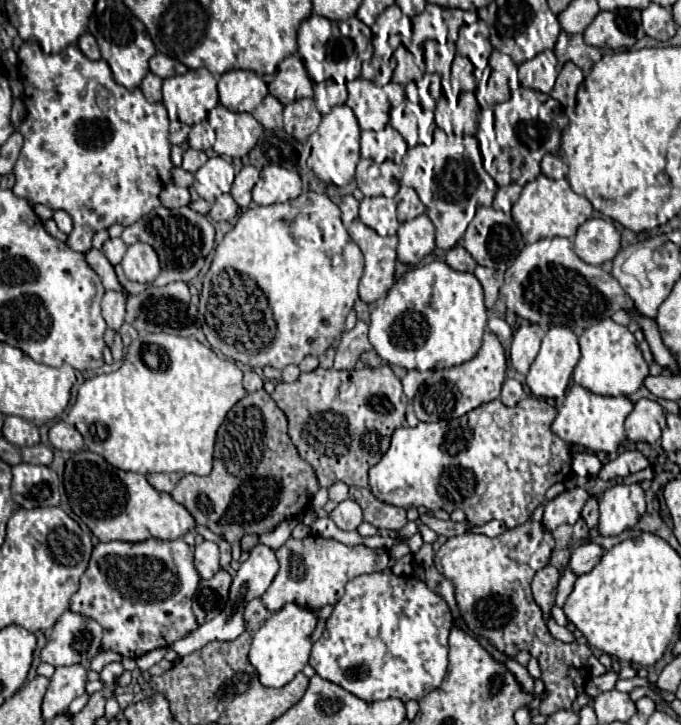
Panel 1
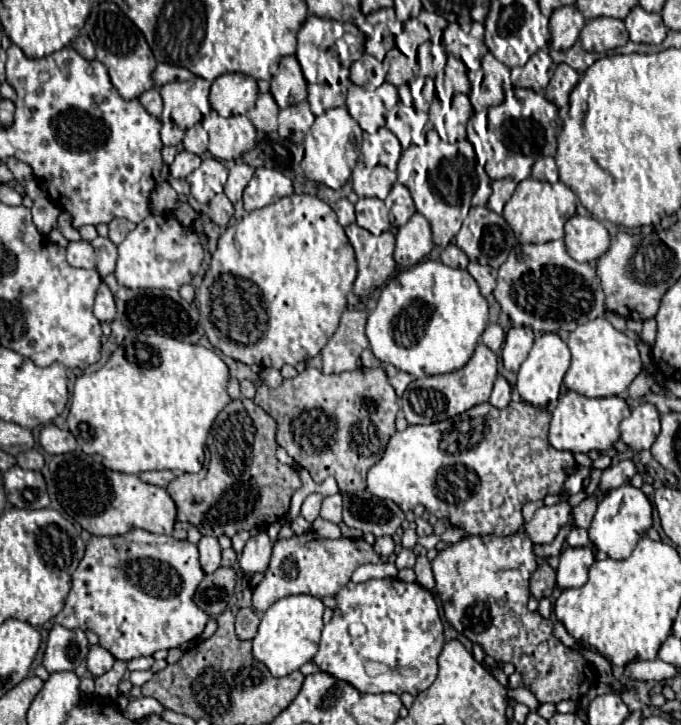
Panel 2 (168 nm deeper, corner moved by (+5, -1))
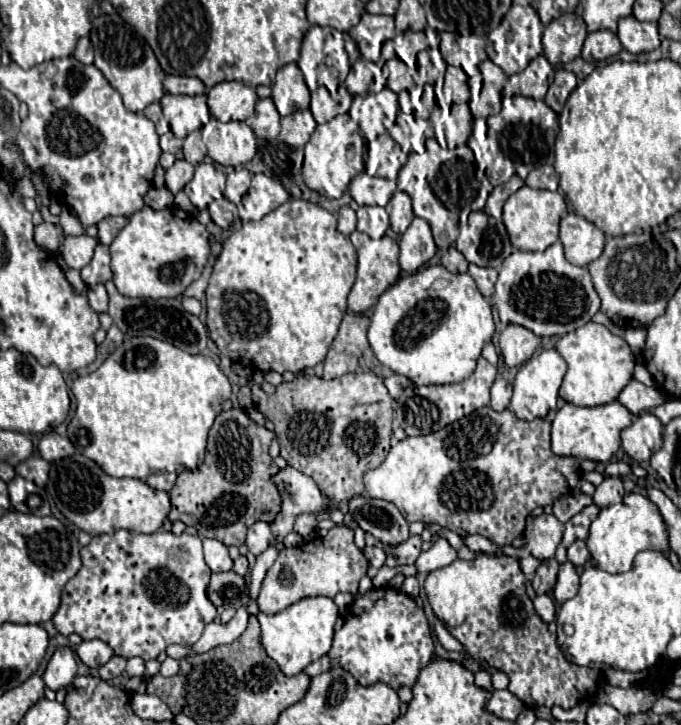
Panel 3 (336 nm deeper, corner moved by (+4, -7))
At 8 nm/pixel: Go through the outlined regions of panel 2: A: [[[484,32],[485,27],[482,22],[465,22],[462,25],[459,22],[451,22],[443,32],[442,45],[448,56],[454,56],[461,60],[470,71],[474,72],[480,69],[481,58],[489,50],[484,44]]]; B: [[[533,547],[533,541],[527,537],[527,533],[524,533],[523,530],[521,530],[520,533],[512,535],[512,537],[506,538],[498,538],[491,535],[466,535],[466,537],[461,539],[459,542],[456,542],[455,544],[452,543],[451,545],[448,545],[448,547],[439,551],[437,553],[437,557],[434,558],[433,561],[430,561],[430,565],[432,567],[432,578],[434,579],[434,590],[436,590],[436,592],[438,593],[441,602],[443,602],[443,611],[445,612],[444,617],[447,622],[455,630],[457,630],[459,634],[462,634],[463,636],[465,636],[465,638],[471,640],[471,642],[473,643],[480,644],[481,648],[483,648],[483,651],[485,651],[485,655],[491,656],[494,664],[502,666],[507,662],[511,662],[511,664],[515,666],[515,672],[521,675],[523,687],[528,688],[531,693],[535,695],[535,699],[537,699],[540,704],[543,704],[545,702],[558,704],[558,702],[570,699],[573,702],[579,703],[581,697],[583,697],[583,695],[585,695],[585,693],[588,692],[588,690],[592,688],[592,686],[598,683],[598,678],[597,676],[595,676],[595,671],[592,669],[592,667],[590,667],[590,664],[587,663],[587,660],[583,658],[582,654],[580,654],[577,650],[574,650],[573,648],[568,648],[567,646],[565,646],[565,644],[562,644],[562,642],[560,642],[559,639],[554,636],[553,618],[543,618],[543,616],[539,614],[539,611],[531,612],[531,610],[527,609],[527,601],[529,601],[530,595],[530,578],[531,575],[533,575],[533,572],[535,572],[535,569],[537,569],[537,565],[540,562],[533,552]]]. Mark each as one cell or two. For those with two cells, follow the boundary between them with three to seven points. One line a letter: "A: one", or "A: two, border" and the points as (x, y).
A: one
B: one

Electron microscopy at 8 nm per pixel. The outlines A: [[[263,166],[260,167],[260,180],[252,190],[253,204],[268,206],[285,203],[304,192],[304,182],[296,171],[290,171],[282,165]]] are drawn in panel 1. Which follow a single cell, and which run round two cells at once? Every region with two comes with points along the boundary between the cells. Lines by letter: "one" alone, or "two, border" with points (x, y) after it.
A: one

